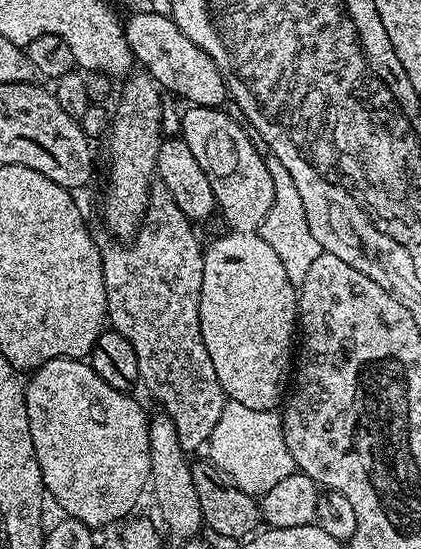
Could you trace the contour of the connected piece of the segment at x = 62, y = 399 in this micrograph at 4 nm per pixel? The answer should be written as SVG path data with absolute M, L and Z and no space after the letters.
M76 357L48 359L48 363L33 370L29 377L30 382L27 380L24 385L28 427L34 454L42 468L45 492L58 500L65 516L74 517L91 527L110 525L117 517L125 518L137 503L142 488L147 488L150 476L150 422L137 396L108 387L92 366Z

